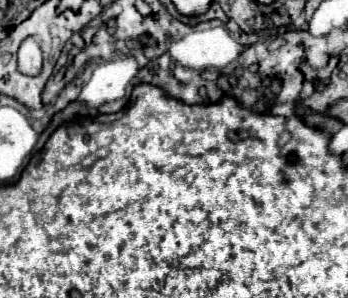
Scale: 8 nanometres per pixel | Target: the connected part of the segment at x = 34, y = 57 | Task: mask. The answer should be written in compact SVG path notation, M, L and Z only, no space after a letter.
M29 36L19 46L19 70L27 76L35 76L41 70L41 46L39 42Z

